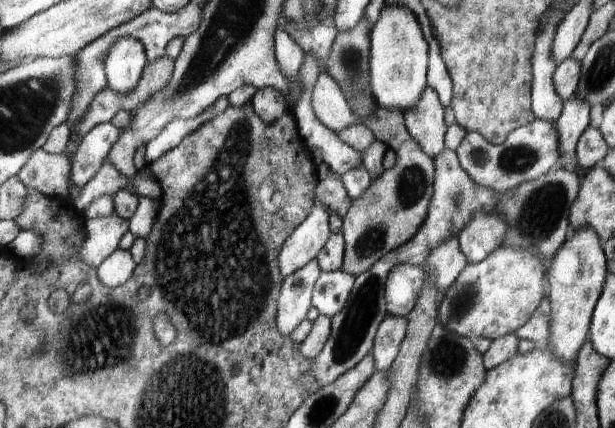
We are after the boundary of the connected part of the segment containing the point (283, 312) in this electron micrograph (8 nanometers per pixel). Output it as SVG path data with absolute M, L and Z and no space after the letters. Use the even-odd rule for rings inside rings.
M313 258L307 265L285 277L276 309L277 326L284 335L289 335L306 319L312 304L312 291L320 272L318 261Z

